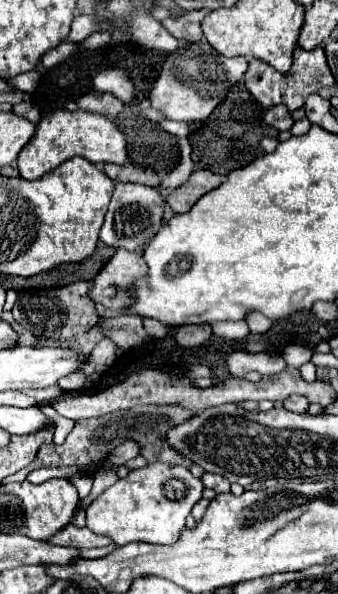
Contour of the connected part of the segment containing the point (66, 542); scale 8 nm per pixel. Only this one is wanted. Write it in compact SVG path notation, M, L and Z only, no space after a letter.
M68 524L68 528L62 528L62 532L58 532L58 536L52 536L46 542L58 544L58 546L70 546L70 548L100 548L100 546L110 544L108 538L96 536L86 526L80 528L74 524Z

